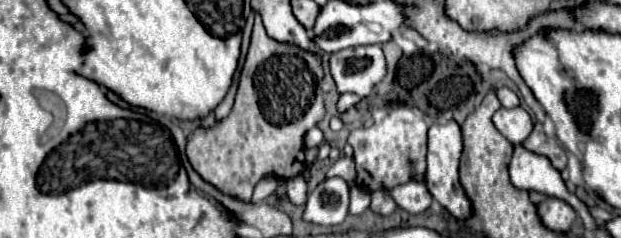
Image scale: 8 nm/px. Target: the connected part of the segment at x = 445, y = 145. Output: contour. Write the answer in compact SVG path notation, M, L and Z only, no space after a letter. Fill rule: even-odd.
M450 119L448 123L434 123L428 129L428 169L426 169L426 185L432 197L446 207L456 219L466 219L470 215L470 201L458 181L458 161L462 153L462 131L460 125Z

